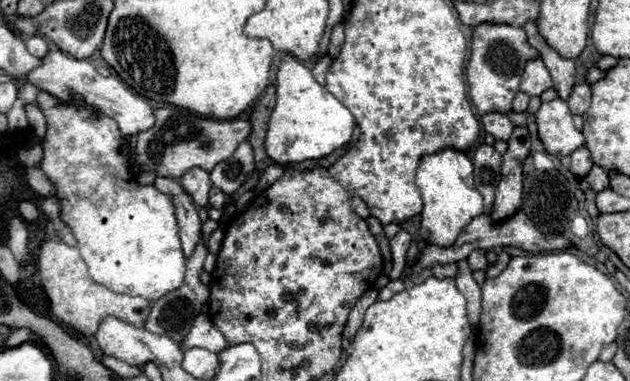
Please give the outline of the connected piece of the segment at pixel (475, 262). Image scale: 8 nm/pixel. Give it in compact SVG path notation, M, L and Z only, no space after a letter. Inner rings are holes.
M475 249L469 257L467 257L467 261L469 261L469 267L473 269L473 271L477 271L477 269L487 269L487 251L485 249Z

